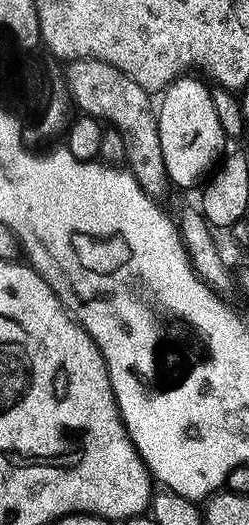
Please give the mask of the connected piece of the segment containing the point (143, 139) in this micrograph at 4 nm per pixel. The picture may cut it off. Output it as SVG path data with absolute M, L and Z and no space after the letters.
M73 60L66 65L66 76L64 76L65 88L75 105L80 104L80 110L99 121L108 123L119 132L124 146L125 165L136 178L138 185L145 190L151 198L158 198L164 188L168 186L166 178L166 167L163 162L163 150L160 148L158 130L158 109L154 107L149 96L149 91L139 86L130 76L124 74L119 68L105 63L102 60Z

